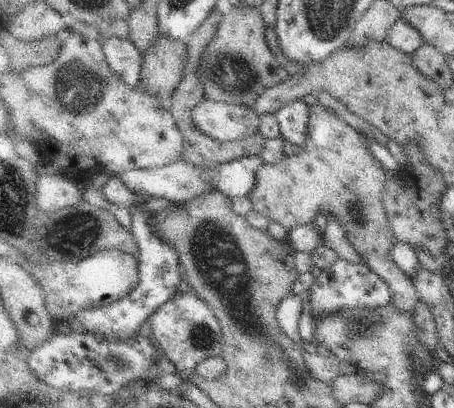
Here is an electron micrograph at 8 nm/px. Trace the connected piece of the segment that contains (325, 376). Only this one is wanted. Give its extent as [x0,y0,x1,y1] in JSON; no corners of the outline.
[308,354,359,383]

